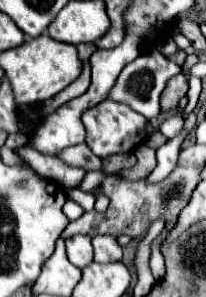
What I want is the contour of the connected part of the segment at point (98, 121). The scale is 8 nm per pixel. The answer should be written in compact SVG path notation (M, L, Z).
M105 100L101 104L85 110L81 120L83 120L85 130L87 130L87 146L99 158L109 158L113 154L131 152L135 146L145 142L149 138L149 134L155 132L151 122L145 120L141 114L137 114L137 112L129 110L127 106L121 106L117 102L105 102Z

